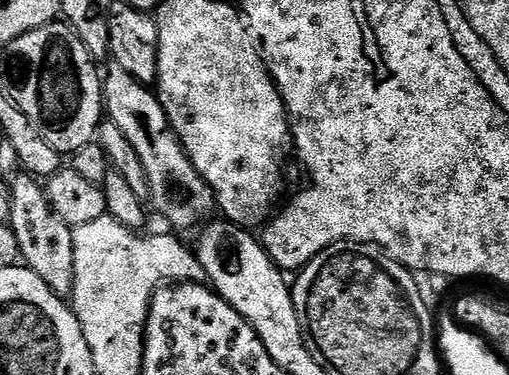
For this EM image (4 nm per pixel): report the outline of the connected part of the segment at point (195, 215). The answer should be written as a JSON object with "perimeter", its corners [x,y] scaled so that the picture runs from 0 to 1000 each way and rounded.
{"perimeter":[[[228,171],[220,173],[218,181],[220,187],[212,197],[208,189],[202,208],[206,304],[224,336],[238,341],[238,363],[246,363],[246,373],[253,373],[261,405],[269,405],[269,416],[285,448],[293,488],[295,547],[297,539],[305,547],[306,565],[338,603],[330,603],[338,616],[354,619],[352,613],[375,613],[381,603],[385,608],[397,605],[417,579],[418,563],[424,557],[422,515],[411,501],[403,477],[391,467],[387,448],[379,448],[371,416],[360,403],[360,389],[352,381],[352,365],[346,363],[342,347],[332,341],[328,304],[320,296],[318,277],[312,275],[310,248],[261,203],[253,203],[253,192],[246,192],[246,181]]]}

